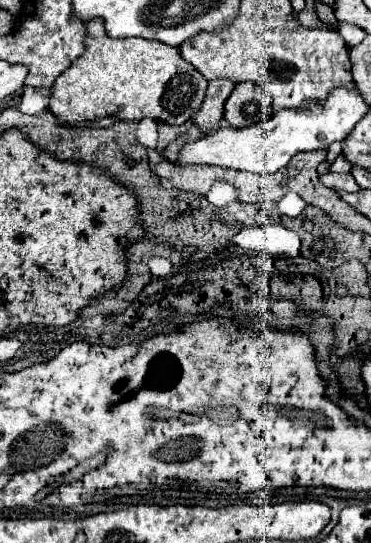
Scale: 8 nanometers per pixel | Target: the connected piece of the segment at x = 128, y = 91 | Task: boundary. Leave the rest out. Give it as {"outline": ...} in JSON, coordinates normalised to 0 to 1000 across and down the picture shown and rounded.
{"outline":[[[280,37],[237,41],[237,88],[151,144],[135,173],[135,203],[167,228],[210,221],[253,221],[313,210],[318,221],[415,217],[453,228],[496,228],[534,206],[561,151],[523,122],[491,110],[485,92],[426,74],[329,70],[307,74],[286,63]]]}

